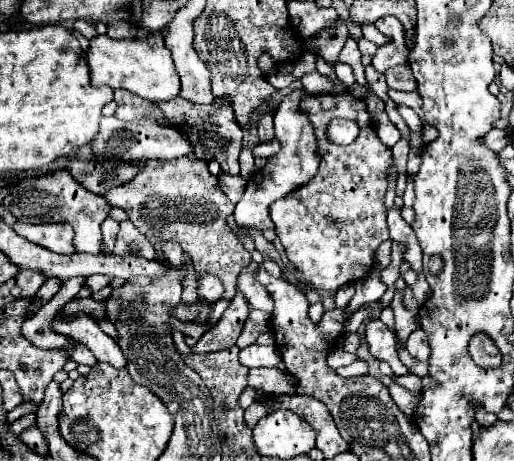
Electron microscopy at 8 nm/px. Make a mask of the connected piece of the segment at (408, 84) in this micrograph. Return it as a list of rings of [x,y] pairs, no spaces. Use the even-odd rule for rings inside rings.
[[[399,64],[399,66],[393,66],[393,68],[385,70],[385,78],[387,78],[387,86],[389,88],[405,90],[405,92],[417,90],[415,76],[411,74],[411,68],[407,64]]]

